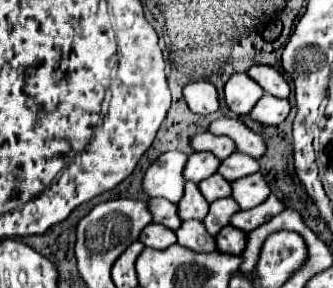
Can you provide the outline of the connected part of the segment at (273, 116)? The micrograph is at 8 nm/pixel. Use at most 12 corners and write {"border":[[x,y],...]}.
{"border":[[258,99],[248,113],[260,125],[280,125],[290,111],[288,99]]}

